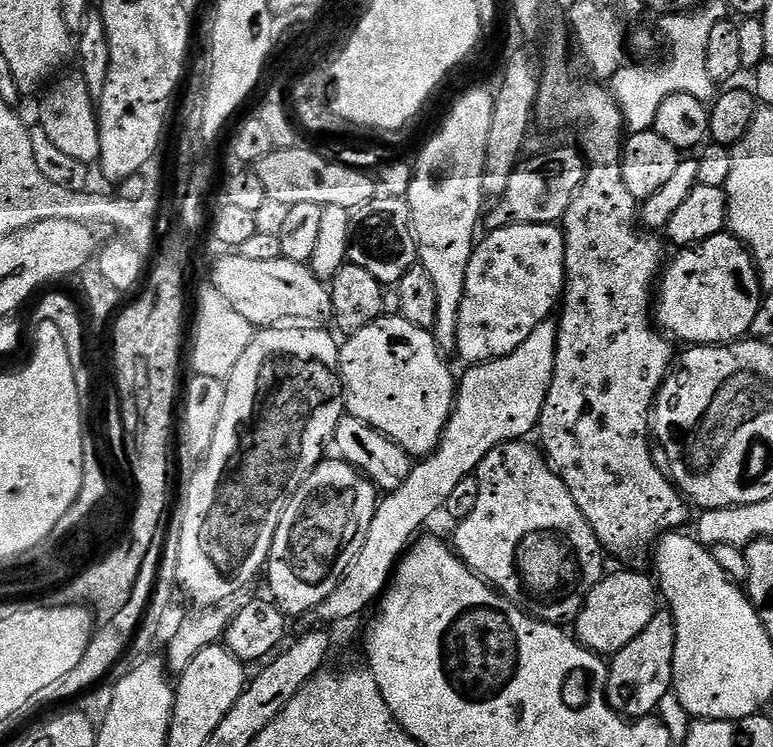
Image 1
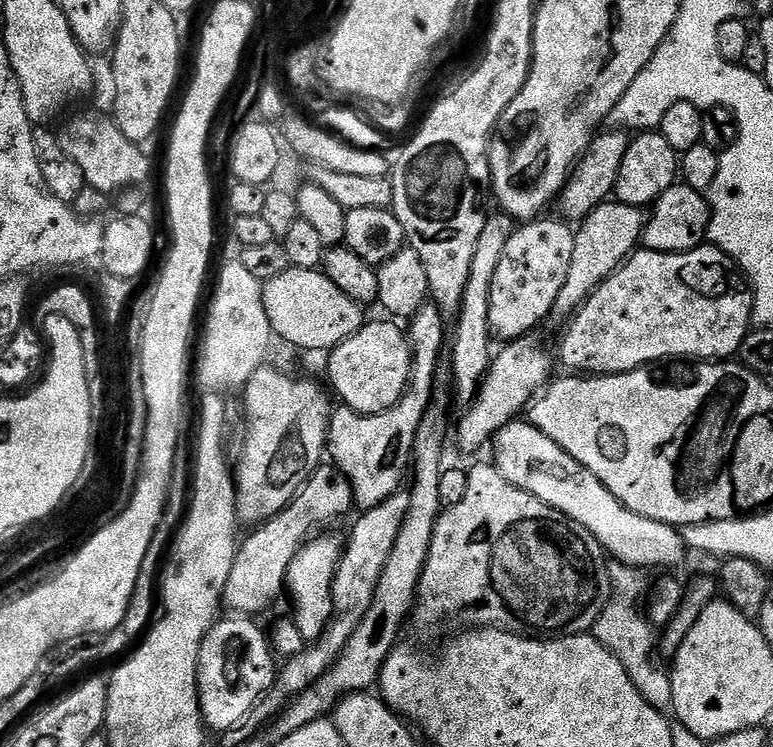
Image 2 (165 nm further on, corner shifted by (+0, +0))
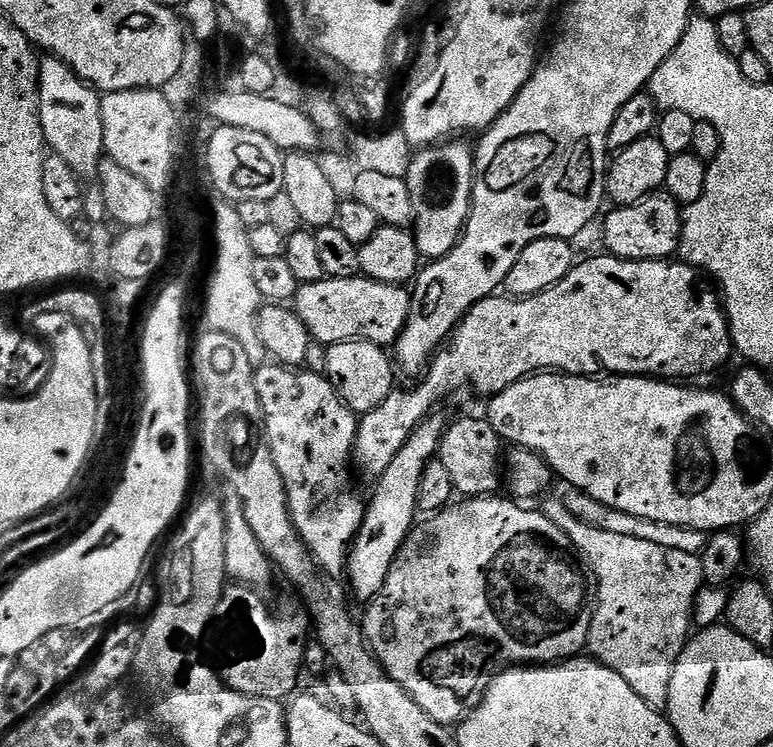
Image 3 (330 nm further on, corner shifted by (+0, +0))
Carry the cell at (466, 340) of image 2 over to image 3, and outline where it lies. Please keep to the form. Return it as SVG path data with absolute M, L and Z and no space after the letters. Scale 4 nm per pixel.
M433 414L423 420L410 434L406 446L394 454L394 462L386 466L386 474L375 481L372 500L367 503L364 522L355 540L352 551L346 561L346 577L352 583L352 592L363 602L371 602L382 590L386 582L386 574L390 574L390 566L396 560L401 548L409 543L408 535L412 532L412 523L418 517L418 494L422 482L422 474L429 462L437 459L440 443L444 438L446 420L440 414Z

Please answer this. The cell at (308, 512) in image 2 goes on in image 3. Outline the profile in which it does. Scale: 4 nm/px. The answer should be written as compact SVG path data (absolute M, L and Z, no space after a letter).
M611 254L603 255L581 264L579 261L566 278L545 292L523 298L493 294L471 308L451 339L433 356L422 378L413 383L417 383L413 388L404 388L401 392L400 389L393 390L374 410L359 417L356 442L352 447L355 471L359 475L361 472L369 482L379 480L382 474L386 474L386 466L394 462L394 454L406 446L416 427L433 415L443 400L450 399L463 388L469 388L483 398L491 398L524 377L545 370L594 377L601 374L653 378L704 376L734 356L732 329L728 326L721 297L692 265L671 259L619 260Z

